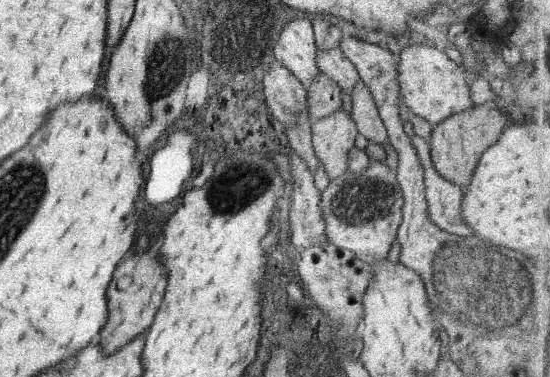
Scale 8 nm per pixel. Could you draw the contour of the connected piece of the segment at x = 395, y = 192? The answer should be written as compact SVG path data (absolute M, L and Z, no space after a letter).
M371 159L368 167L361 172L346 172L331 179L328 186L321 191L321 216L325 223L327 241L354 252L358 258L369 265L384 259L397 237L397 229L403 219L402 207L404 205L403 193L397 180L397 172L390 169L385 161Z

